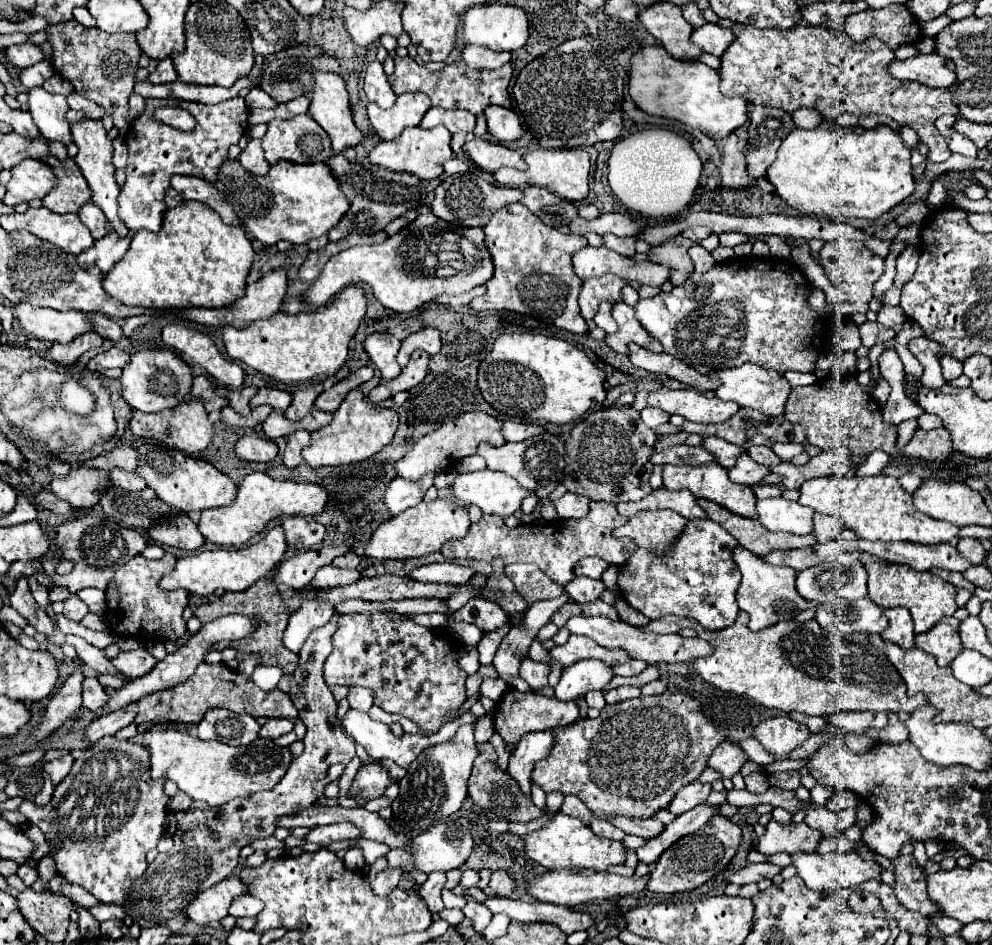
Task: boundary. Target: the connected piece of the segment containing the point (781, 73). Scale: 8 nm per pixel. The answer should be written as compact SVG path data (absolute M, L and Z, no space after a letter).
M734 24L732 34L734 40L720 58L724 94L742 96L754 104L784 108L786 112L814 108L830 120L836 120L844 112L858 118L886 114L918 134L920 142L930 148L930 162L944 162L952 154L934 124L940 114L956 114L948 90L892 78L884 70L894 58L892 50L874 52L876 48L888 48L882 40L870 38L866 42L852 42L852 38L838 28L804 24L790 30L756 30L752 26Z

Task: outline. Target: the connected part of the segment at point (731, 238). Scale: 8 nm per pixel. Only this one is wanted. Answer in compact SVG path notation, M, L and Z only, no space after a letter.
M722 233L719 235L720 245L734 247L740 243L750 241L752 243L760 240L763 235L746 235L742 233Z

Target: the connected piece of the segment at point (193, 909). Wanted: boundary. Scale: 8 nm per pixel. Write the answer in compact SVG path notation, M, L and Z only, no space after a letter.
M238 876L226 878L224 882L218 882L216 886L198 894L198 898L188 908L188 918L198 926L220 922L224 916L228 916L230 902L242 894L246 894L244 882Z

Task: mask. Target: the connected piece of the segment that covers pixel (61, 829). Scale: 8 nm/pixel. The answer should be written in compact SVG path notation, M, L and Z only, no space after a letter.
M108 736L96 742L96 746L76 754L72 770L54 788L54 796L46 806L36 806L24 800L18 812L32 826L38 826L48 842L58 844L58 850L54 852L58 874L66 876L66 880L72 884L80 884L104 904L124 904L132 882L148 868L146 854L158 846L166 832L164 822L168 796L164 794L162 786L162 782L152 782L148 774L148 752L142 746L136 746L128 740L116 742L112 736Z

